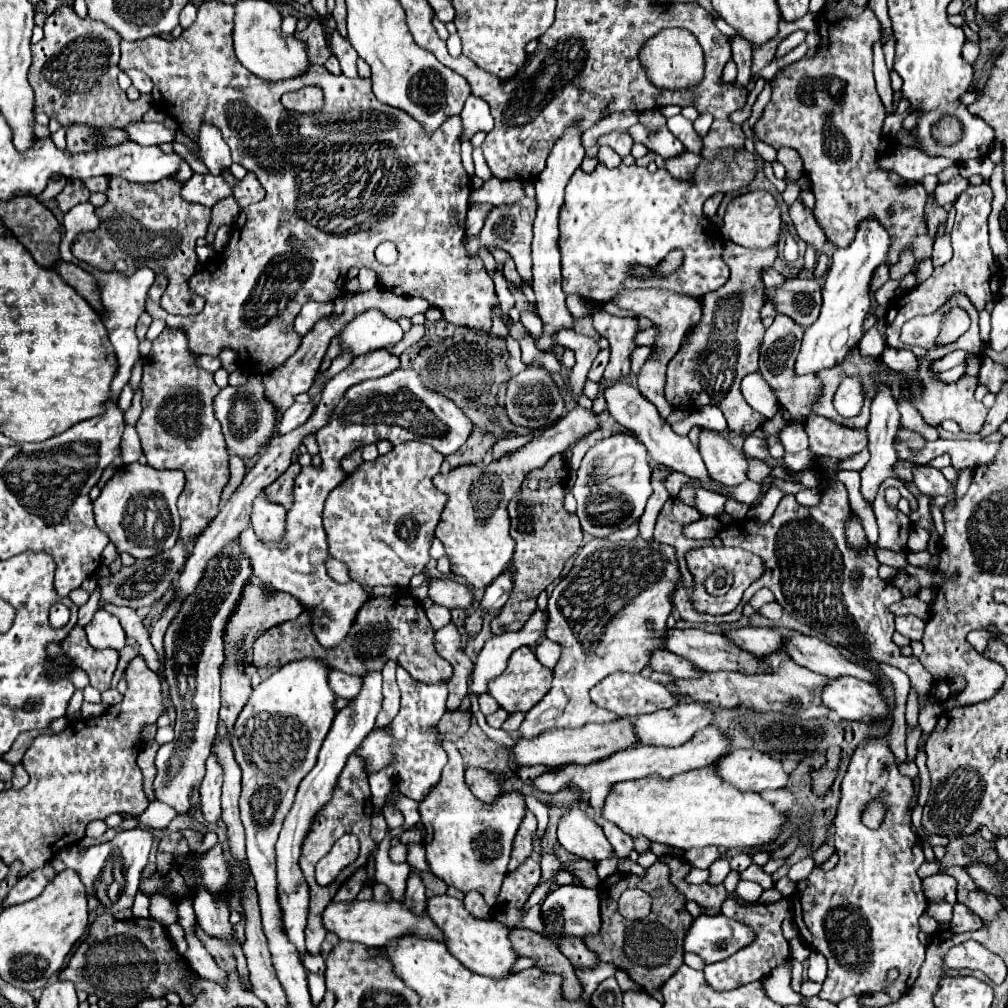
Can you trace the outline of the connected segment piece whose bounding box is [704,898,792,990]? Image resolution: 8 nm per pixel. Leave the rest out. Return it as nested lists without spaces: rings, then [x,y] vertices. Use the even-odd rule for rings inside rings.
[[[726,898],[726,902],[722,904],[722,914],[728,916],[728,918],[736,918],[738,922],[744,922],[744,926],[756,930],[756,938],[754,938],[752,944],[740,948],[730,958],[704,966],[704,978],[706,978],[708,986],[712,986],[714,990],[734,990],[734,988],[744,986],[748,982],[760,980],[762,976],[768,976],[776,966],[782,966],[784,962],[788,962],[790,944],[782,936],[780,924],[782,924],[782,920],[792,918],[790,900],[782,898],[776,904],[756,904],[754,908],[744,908],[744,906],[736,904],[734,898]]]

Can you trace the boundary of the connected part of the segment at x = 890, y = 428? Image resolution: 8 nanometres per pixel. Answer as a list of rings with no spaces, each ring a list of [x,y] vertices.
[[[876,386],[876,390],[880,390],[876,394],[876,398],[872,400],[872,406],[870,406],[870,422],[866,426],[866,432],[868,436],[868,449],[870,451],[870,462],[864,466],[864,470],[860,472],[862,474],[862,496],[864,500],[870,504],[876,496],[876,490],[878,486],[888,478],[888,476],[894,476],[892,472],[892,466],[894,462],[898,460],[896,451],[894,450],[894,434],[900,426],[900,414],[898,414],[898,408],[896,408],[896,402],[892,398],[892,392],[888,388],[882,388],[882,386]]]

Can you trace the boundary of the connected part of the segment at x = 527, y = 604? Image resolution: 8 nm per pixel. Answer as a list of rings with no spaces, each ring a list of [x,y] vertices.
[[[556,454],[546,462],[546,466],[532,470],[526,476],[520,496],[512,498],[512,502],[508,504],[508,512],[512,520],[510,536],[516,542],[516,550],[512,558],[516,566],[516,576],[514,576],[512,596],[508,598],[500,614],[490,622],[494,634],[522,630],[524,622],[536,610],[538,594],[560,576],[566,560],[582,546],[580,522],[576,516],[564,510],[562,486],[566,478],[568,478],[568,464],[564,464],[560,454]]]

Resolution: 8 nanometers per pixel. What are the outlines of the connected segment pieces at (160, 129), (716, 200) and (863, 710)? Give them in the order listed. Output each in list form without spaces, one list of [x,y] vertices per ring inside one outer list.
[[[166,118],[162,124],[148,124],[148,122],[132,122],[132,126],[124,126],[130,140],[152,146],[152,144],[164,144],[174,142],[174,132],[178,128],[178,122],[172,118]]]
[[[716,192],[716,194],[712,194],[706,202],[704,202],[704,214],[708,216],[708,218],[712,218],[714,214],[716,214],[716,210],[718,210],[718,206],[720,206],[720,202],[722,202],[722,192]]]
[[[828,678],[822,690],[822,702],[844,720],[872,720],[888,714],[876,686],[856,678]]]

